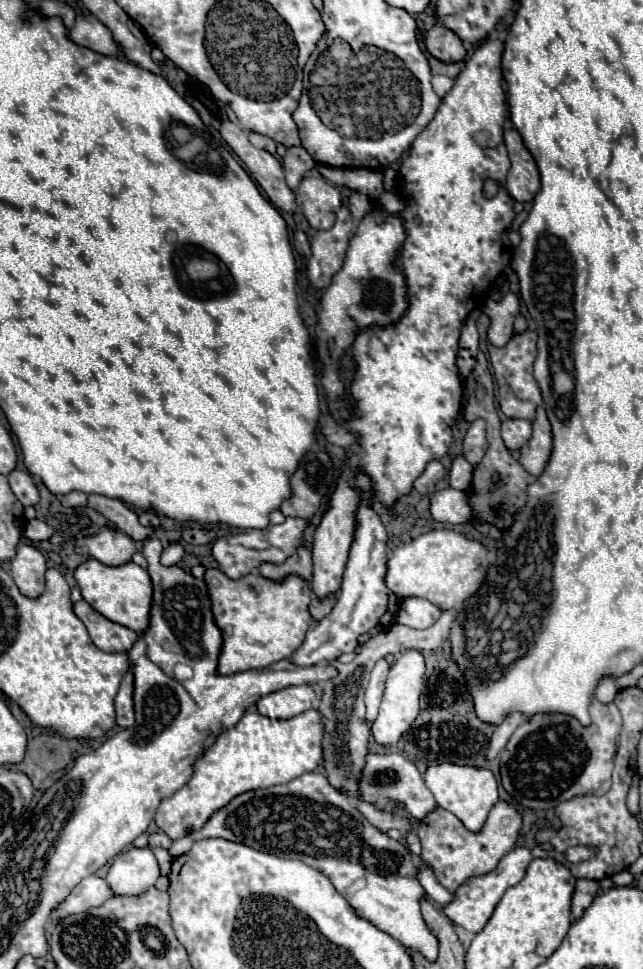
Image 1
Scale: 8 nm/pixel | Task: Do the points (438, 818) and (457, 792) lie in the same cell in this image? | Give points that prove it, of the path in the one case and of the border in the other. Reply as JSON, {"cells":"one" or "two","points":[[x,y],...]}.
{"cells":"two","points":[[437,806],[451,811],[453,815],[456,815],[463,822],[463,825],[469,831],[477,832],[485,824],[493,805],[499,800]]}

